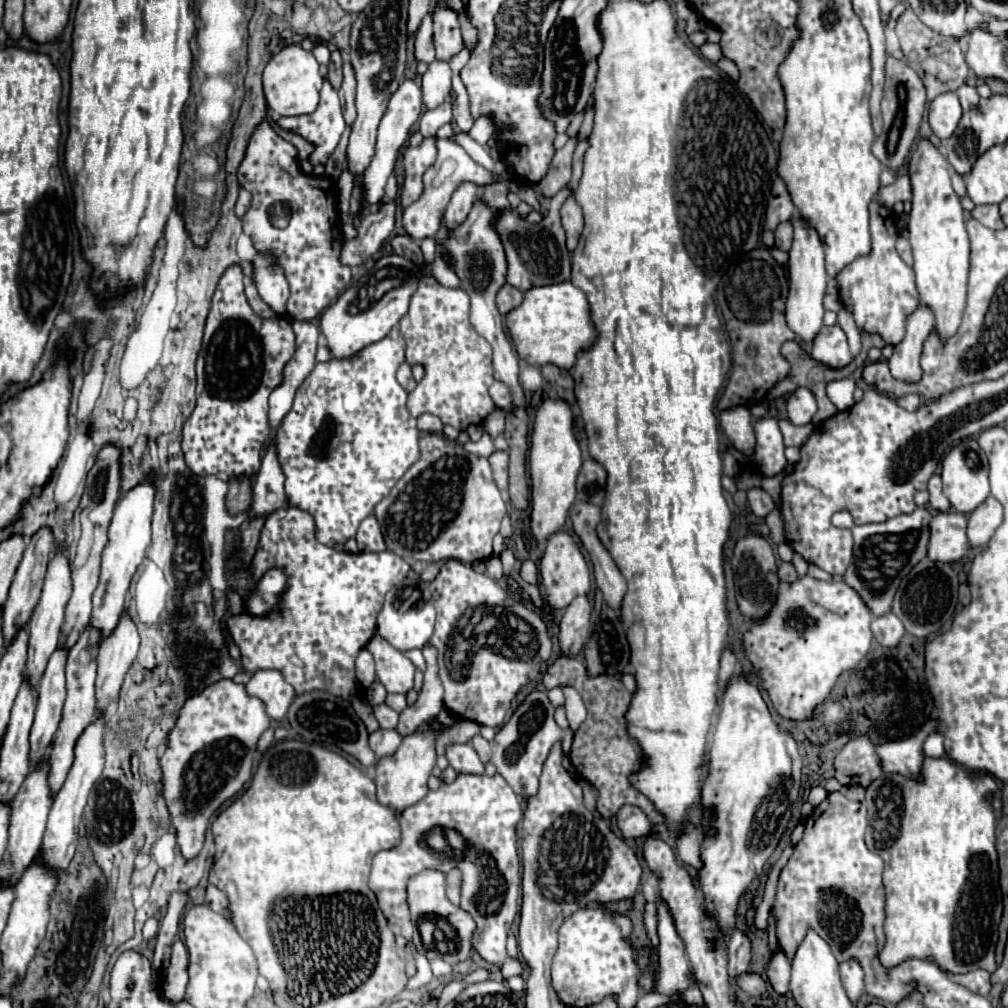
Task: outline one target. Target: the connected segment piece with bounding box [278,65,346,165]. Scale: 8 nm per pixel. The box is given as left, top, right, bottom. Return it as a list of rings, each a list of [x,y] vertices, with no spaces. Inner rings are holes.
[[[322,65],[322,77],[324,77],[324,87],[320,93],[320,103],[318,109],[310,115],[300,115],[300,117],[280,117],[278,125],[286,131],[294,131],[308,139],[310,143],[316,145],[316,155],[318,161],[312,161],[312,165],[326,163],[336,149],[340,135],[346,127],[342,107],[338,93],[332,89],[332,85],[326,81],[326,67]]]

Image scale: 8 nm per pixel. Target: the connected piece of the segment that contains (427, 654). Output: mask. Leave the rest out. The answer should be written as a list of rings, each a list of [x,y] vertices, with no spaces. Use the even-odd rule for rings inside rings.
[[[428,643],[422,647],[422,653],[426,659],[424,685],[422,685],[418,701],[412,707],[408,707],[408,711],[404,711],[404,715],[400,715],[400,723],[396,727],[396,731],[400,731],[400,735],[414,733],[418,729],[418,725],[436,717],[440,713],[440,709],[444,707],[444,701],[442,701],[444,687],[438,677],[438,651],[434,645]]]

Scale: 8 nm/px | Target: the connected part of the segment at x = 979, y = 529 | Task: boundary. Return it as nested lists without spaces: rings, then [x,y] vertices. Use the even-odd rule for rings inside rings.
[[[988,497],[980,507],[976,507],[976,511],[972,511],[968,517],[968,541],[972,547],[982,547],[988,543],[996,527],[1002,523],[1002,517],[1004,507],[994,497]]]

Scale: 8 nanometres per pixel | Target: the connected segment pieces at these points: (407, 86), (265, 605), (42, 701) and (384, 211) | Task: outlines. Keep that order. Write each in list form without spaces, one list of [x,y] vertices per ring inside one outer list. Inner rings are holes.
[[[406,79],[398,91],[390,97],[388,101],[388,109],[380,121],[380,127],[378,127],[378,139],[376,139],[376,153],[368,165],[368,169],[364,171],[362,175],[362,203],[358,205],[358,209],[354,211],[354,215],[364,215],[364,211],[370,207],[370,205],[378,205],[382,199],[384,199],[384,187],[386,187],[386,181],[388,177],[392,175],[394,167],[396,167],[396,161],[398,161],[398,155],[402,151],[402,147],[406,145],[406,141],[410,139],[410,131],[412,127],[416,125],[416,121],[420,119],[420,113],[422,113],[422,89],[416,81],[410,81]]]
[[[228,529],[226,531],[226,539],[224,539],[224,549],[226,549],[226,557],[224,557],[224,575],[226,575],[226,583],[232,591],[236,591],[244,603],[244,609],[254,615],[254,617],[266,617],[270,611],[274,611],[280,603],[280,597],[282,593],[286,591],[288,587],[288,577],[284,573],[282,567],[272,567],[268,569],[262,577],[254,577],[254,573],[250,571],[250,565],[244,563],[244,557],[238,553],[240,551],[240,545],[242,545],[242,539],[240,539],[240,533],[238,529]]]
[[[56,649],[48,661],[48,667],[38,685],[38,701],[36,701],[36,715],[34,725],[30,729],[30,763],[38,767],[44,761],[44,755],[56,735],[62,705],[66,699],[66,679],[64,679],[64,665],[66,665],[66,651]]]
[[[396,199],[382,203],[378,211],[368,213],[366,217],[360,219],[358,227],[358,237],[352,241],[346,241],[342,247],[342,263],[348,267],[356,267],[364,263],[368,257],[372,257],[384,241],[390,239],[390,233],[394,229],[396,221]]]

